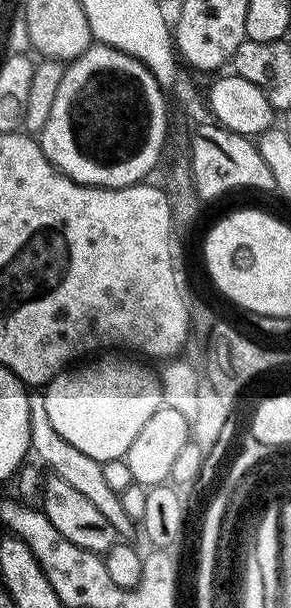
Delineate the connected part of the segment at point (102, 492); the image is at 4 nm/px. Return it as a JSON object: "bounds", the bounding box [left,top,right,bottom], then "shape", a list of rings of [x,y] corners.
{"bounds":[29,393,131,533],"shape":[[[33,393],[29,396],[29,445],[32,454],[34,456],[37,454],[38,461],[36,460],[36,462],[42,468],[50,467],[48,470],[52,474],[58,475],[63,481],[67,481],[67,485],[71,485],[77,492],[83,493],[83,497],[87,497],[87,501],[91,501],[91,505],[95,505],[95,509],[99,509],[99,513],[103,513],[103,517],[107,517],[107,521],[117,532],[125,533],[125,530],[131,527],[131,520],[123,510],[121,497],[105,484],[101,463],[95,461],[95,457],[87,457],[87,453],[75,449],[75,445],[71,445],[71,441],[63,441],[63,437],[59,437],[55,425],[51,425],[45,397],[41,393]]]}

